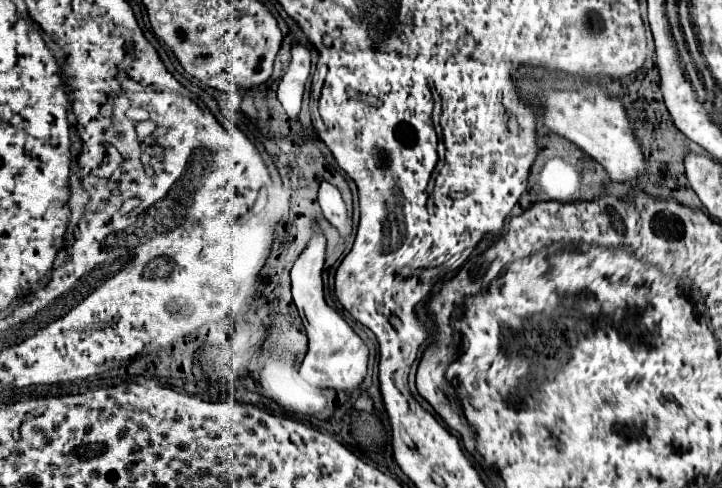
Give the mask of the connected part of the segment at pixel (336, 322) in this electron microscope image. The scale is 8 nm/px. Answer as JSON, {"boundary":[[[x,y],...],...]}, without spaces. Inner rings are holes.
{"boundary":[[[321,231],[313,235],[305,251],[295,261],[291,275],[293,275],[293,303],[299,309],[301,321],[305,325],[305,333],[309,337],[309,349],[301,361],[299,375],[321,389],[335,389],[335,391],[353,391],[361,385],[367,373],[367,357],[369,349],[359,339],[359,335],[345,323],[345,319],[331,309],[323,299],[323,263],[325,263],[325,237]]]}

